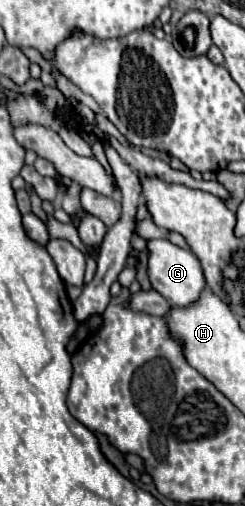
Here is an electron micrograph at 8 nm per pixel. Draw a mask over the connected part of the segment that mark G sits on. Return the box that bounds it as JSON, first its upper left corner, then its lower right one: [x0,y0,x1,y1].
[149,239,205,307]

